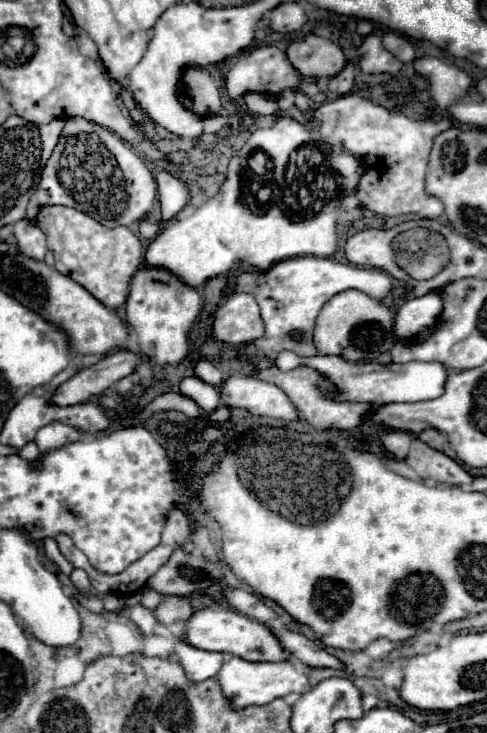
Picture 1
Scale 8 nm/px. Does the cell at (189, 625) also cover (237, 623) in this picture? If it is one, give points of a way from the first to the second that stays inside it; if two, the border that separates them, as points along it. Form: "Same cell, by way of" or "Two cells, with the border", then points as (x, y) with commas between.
Same cell, by way of (206, 624), (220, 629)

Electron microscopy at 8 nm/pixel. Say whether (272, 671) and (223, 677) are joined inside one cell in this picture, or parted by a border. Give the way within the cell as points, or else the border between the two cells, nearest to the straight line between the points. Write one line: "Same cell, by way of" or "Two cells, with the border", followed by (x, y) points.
Same cell, by way of (248, 684)

